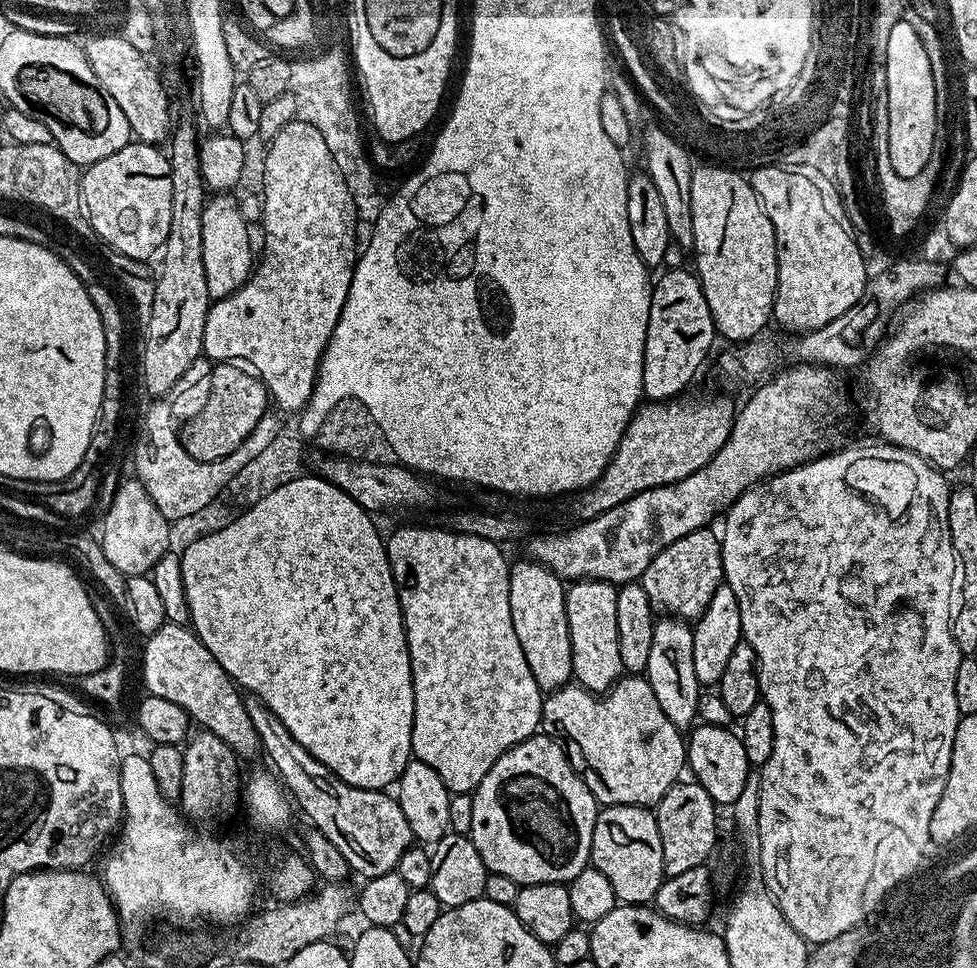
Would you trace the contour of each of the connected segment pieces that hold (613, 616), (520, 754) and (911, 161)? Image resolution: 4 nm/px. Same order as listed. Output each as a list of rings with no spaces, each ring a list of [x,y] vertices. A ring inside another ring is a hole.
[[[577,580],[567,589],[564,605],[566,606],[566,618],[570,626],[570,646],[572,647],[572,675],[575,683],[581,688],[586,688],[590,692],[603,694],[612,691],[616,687],[621,676],[625,675],[624,667],[622,666],[622,653],[618,651],[618,602],[616,601],[617,585],[608,584],[605,580]]]
[[[543,734],[534,735],[530,739],[513,746],[506,754],[502,754],[498,758],[498,762],[494,762],[494,766],[490,766],[486,778],[482,778],[482,782],[475,792],[472,793],[474,822],[472,823],[470,835],[474,846],[478,850],[478,854],[482,854],[482,862],[488,867],[489,872],[506,874],[506,878],[514,878],[514,882],[521,886],[525,884],[567,885],[569,880],[573,880],[575,876],[582,874],[584,868],[589,867],[592,859],[592,835],[594,834],[594,826],[596,825],[598,801],[592,796],[591,790],[585,786],[584,779],[572,769],[572,764],[568,761],[568,753],[564,751],[557,741],[555,744],[551,740],[551,738],[553,739],[551,735],[548,736],[543,736]]]
[[[904,20],[894,23],[886,41],[886,102],[892,111],[892,133],[889,134],[892,164],[896,164],[896,170],[902,174],[920,172],[926,161],[938,152],[938,141],[932,136],[932,112],[938,107],[938,97],[926,46],[922,46],[918,30]]]

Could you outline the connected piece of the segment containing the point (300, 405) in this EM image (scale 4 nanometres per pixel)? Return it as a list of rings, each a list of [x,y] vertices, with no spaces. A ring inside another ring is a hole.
[[[294,119],[278,134],[267,141],[267,152],[265,154],[265,186],[263,193],[264,213],[262,227],[265,232],[265,249],[255,261],[252,275],[247,282],[228,296],[222,296],[211,301],[208,313],[206,314],[206,330],[204,331],[204,351],[203,355],[209,361],[233,361],[243,362],[259,380],[268,388],[268,395],[273,405],[280,407],[284,412],[299,413],[308,405],[314,386],[316,376],[320,373],[320,360],[324,356],[326,346],[334,334],[334,326],[338,326],[338,318],[342,314],[342,306],[350,294],[350,282],[356,269],[358,259],[358,244],[356,248],[356,228],[358,229],[358,217],[354,199],[350,196],[350,191],[346,188],[345,179],[338,170],[337,163],[334,162],[333,155],[330,154],[329,147],[326,146],[325,139],[322,138],[321,131],[308,122]]]

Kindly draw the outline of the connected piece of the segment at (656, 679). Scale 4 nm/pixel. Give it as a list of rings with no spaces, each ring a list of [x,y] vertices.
[[[671,614],[665,615],[663,618],[657,619],[654,626],[654,646],[650,649],[646,679],[650,682],[650,690],[654,690],[654,698],[658,698],[658,706],[662,706],[662,714],[666,714],[666,718],[670,718],[670,722],[674,722],[676,728],[688,730],[697,723],[698,702],[702,695],[702,685],[698,682],[698,674],[694,674],[693,625],[689,621],[681,620]]]

